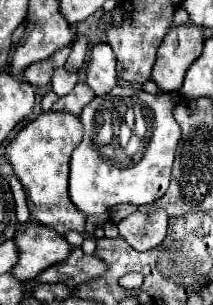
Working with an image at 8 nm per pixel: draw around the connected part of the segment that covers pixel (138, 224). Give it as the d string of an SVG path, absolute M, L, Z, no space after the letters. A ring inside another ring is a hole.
M164 209L136 211L120 221L120 237L136 251L148 251L164 241L166 225L168 215Z

